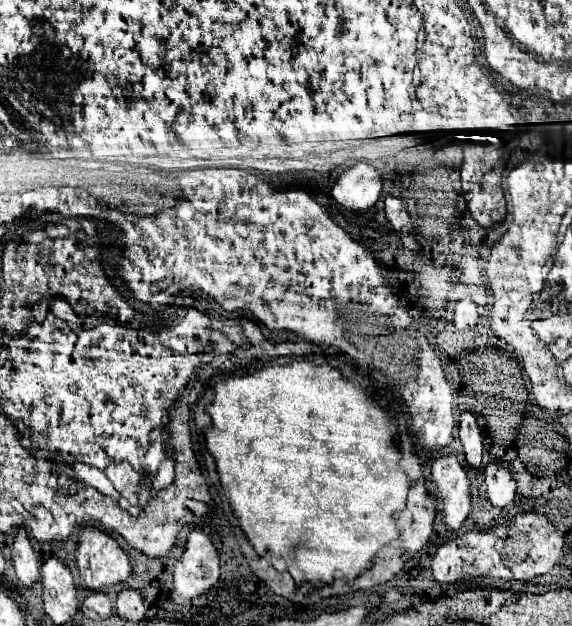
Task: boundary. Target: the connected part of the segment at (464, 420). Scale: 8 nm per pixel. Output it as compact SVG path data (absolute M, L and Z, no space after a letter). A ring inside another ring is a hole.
M463 412L459 416L459 438L465 448L465 458L471 466L481 466L483 456L483 434L477 426L477 420L471 412Z

